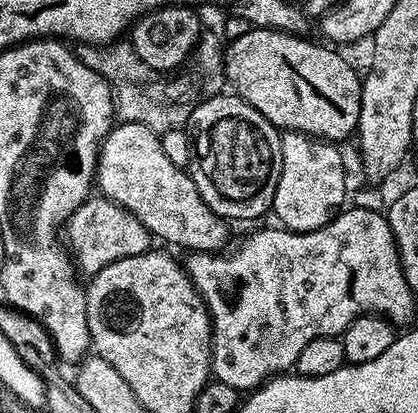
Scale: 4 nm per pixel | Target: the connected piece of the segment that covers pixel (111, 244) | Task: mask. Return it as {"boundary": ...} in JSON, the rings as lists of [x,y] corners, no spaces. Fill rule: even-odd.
{"boundary":[[[89,197],[68,219],[66,224],[66,247],[70,252],[75,266],[85,276],[91,277],[97,275],[106,265],[110,265],[119,259],[134,257],[142,252],[149,250],[153,246],[153,236],[148,234],[146,225],[134,217],[122,205],[103,197]]]}

